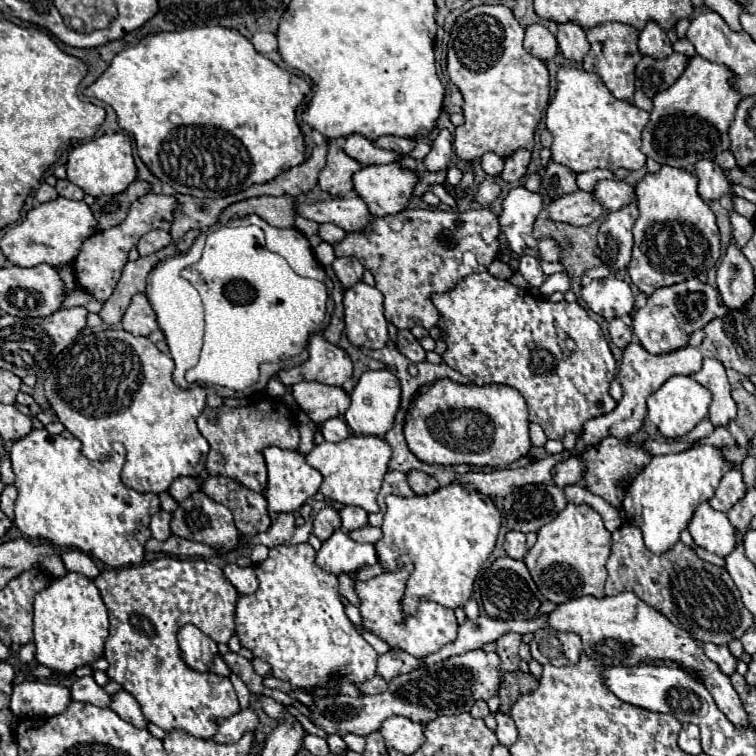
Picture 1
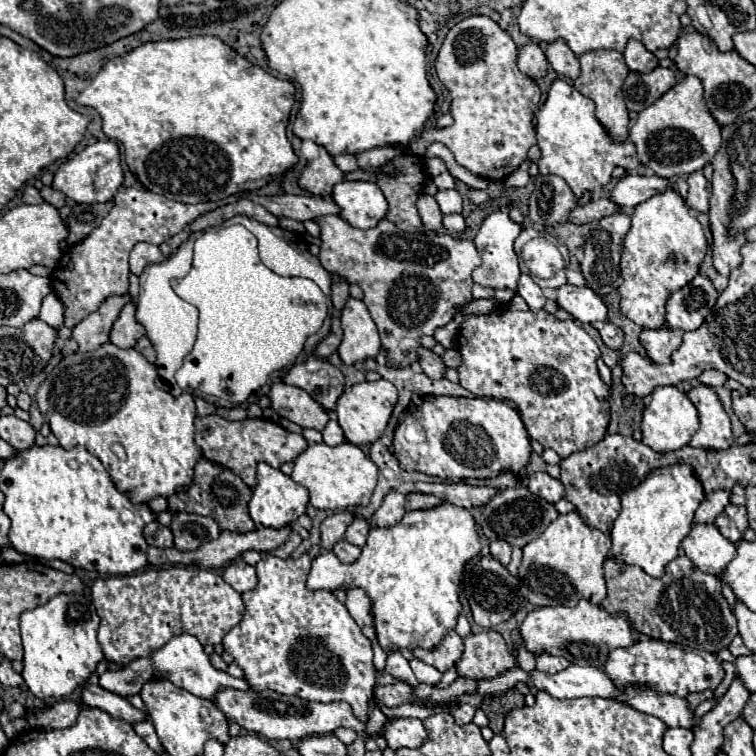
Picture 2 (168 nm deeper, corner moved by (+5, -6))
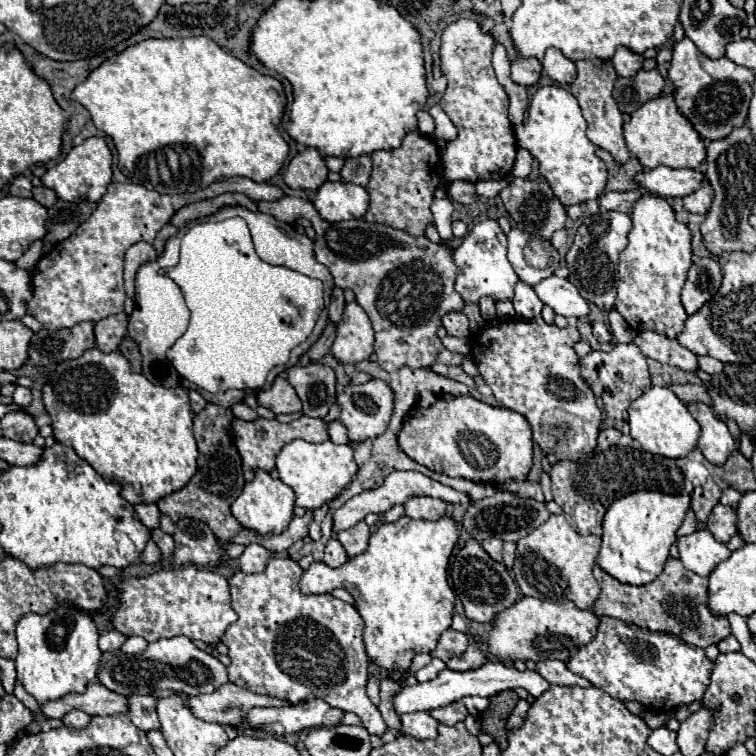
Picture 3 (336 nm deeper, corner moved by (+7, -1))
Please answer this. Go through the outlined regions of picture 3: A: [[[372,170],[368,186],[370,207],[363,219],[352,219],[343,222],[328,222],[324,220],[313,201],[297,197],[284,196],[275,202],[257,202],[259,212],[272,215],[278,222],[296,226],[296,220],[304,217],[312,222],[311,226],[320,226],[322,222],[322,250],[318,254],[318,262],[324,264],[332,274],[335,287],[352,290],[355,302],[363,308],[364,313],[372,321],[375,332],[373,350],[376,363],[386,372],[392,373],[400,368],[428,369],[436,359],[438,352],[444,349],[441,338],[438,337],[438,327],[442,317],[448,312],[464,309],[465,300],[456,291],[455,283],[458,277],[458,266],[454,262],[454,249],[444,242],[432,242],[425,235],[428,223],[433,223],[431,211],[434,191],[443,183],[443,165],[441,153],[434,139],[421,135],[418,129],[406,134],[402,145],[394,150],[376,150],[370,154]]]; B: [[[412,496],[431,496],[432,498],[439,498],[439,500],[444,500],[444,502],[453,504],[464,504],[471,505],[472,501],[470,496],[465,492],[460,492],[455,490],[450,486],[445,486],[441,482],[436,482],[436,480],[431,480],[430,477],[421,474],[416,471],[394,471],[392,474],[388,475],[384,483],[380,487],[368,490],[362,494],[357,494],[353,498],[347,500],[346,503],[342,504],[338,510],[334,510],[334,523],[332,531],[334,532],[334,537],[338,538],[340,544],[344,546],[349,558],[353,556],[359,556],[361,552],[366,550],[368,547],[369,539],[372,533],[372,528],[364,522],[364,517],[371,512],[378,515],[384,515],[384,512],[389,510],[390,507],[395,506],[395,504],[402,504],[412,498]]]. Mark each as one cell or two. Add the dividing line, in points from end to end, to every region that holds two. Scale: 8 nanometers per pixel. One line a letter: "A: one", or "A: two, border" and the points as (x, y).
A: two, border (363, 219), (387, 223), (393, 227), (404, 229), (410, 234), (424, 235)
B: two, border (363, 520), (361, 519), (335, 535)

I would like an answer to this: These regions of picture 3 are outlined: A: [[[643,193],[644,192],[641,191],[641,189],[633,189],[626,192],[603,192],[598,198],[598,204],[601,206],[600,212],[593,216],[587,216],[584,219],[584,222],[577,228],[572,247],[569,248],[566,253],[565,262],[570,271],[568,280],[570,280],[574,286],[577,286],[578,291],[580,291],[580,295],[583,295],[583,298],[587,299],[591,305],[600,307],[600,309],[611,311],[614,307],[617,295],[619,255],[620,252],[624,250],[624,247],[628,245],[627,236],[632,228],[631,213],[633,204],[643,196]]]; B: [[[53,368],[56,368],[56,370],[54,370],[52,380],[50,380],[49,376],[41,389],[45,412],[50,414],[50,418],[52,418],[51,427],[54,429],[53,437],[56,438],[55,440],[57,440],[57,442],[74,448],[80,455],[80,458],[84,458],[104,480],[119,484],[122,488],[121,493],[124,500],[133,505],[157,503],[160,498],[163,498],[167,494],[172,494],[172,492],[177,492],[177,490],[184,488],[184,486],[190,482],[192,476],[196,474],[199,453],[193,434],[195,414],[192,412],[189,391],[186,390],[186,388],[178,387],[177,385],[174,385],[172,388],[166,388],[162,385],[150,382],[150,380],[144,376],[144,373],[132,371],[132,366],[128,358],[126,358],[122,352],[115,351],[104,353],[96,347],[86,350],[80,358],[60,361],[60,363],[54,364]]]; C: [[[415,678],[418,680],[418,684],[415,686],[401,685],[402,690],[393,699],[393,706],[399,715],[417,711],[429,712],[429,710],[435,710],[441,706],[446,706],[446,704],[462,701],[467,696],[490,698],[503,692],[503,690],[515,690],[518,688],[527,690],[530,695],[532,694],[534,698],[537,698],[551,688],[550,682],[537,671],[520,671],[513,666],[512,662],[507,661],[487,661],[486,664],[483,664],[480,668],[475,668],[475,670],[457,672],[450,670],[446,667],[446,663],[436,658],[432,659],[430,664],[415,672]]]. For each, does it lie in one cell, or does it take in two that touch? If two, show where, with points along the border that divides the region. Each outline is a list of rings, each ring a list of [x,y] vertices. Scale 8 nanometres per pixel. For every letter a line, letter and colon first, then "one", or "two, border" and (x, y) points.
A: two, border (601, 209), (622, 211), (630, 215)
B: one
C: two, border (446, 668), (442, 669), (430, 680), (419, 683)

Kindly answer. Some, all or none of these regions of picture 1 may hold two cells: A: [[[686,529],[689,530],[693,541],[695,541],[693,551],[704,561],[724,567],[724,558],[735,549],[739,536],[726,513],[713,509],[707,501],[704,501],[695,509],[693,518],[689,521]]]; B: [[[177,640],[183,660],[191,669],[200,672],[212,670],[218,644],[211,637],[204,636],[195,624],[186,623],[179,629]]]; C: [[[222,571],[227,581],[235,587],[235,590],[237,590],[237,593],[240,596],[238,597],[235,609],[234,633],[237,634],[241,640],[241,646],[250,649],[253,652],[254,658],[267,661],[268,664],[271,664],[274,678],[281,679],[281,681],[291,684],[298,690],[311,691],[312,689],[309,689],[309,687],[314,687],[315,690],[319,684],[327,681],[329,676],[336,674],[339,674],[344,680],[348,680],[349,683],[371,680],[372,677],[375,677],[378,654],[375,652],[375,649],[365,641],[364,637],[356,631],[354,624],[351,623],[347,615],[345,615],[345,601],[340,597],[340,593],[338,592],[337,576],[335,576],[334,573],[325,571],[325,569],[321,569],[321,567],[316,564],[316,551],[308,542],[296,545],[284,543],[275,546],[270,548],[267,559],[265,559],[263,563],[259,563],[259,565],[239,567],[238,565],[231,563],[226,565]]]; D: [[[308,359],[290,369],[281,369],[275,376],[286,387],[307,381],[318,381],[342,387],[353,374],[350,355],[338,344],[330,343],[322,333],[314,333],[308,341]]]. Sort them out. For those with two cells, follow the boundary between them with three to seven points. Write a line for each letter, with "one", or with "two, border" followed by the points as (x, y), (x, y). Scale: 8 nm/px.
A: two, border (694, 545), (696, 544), (723, 558)
B: one
C: two, border (254, 566), (254, 575), (258, 586), (253, 592), (240, 596)
D: one

